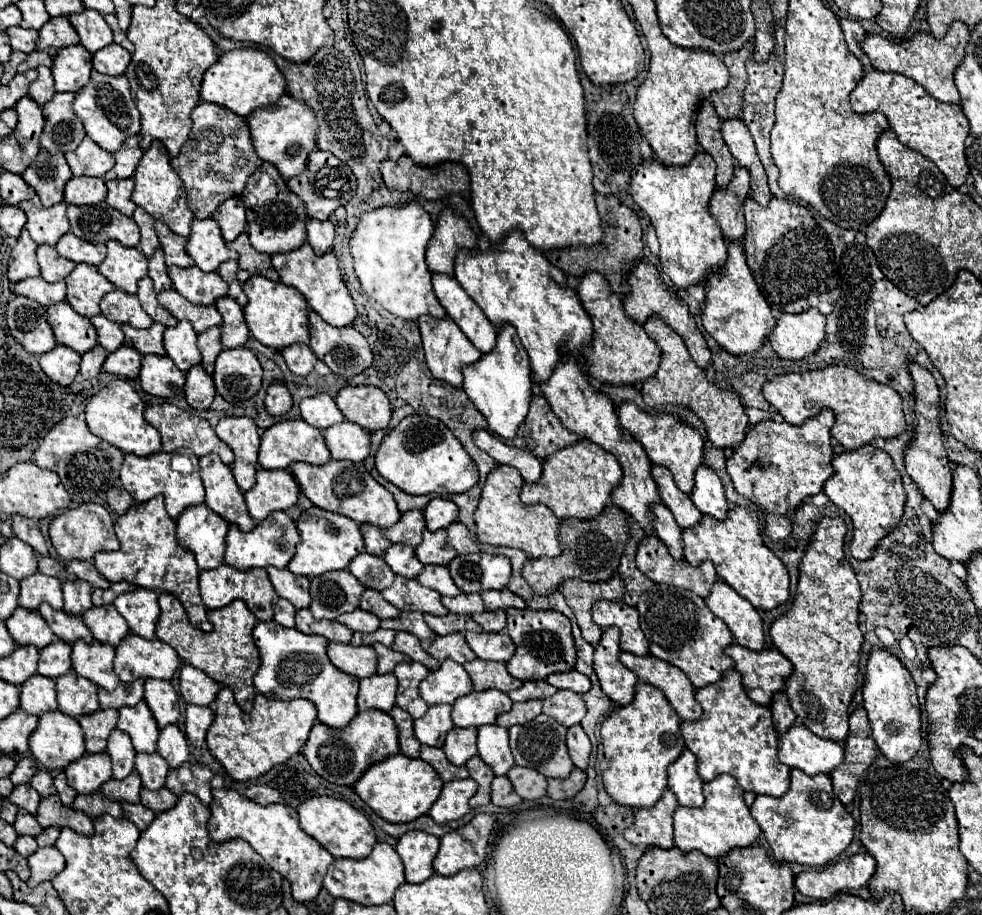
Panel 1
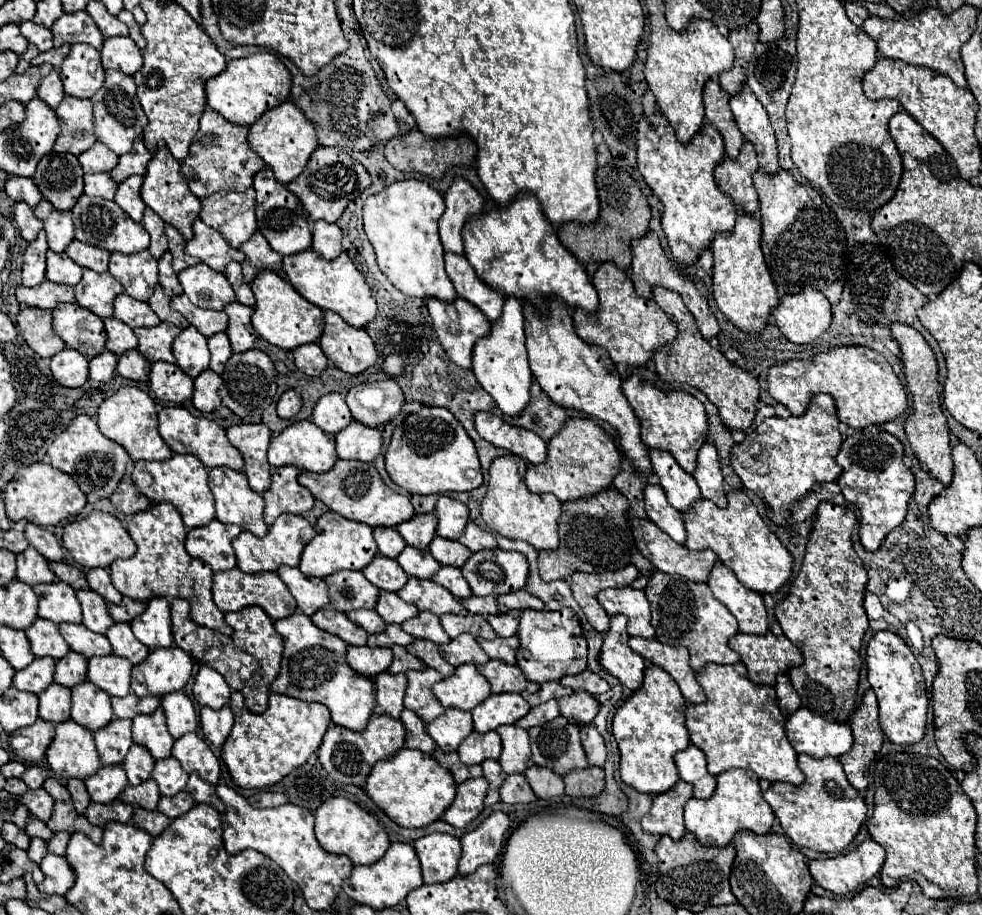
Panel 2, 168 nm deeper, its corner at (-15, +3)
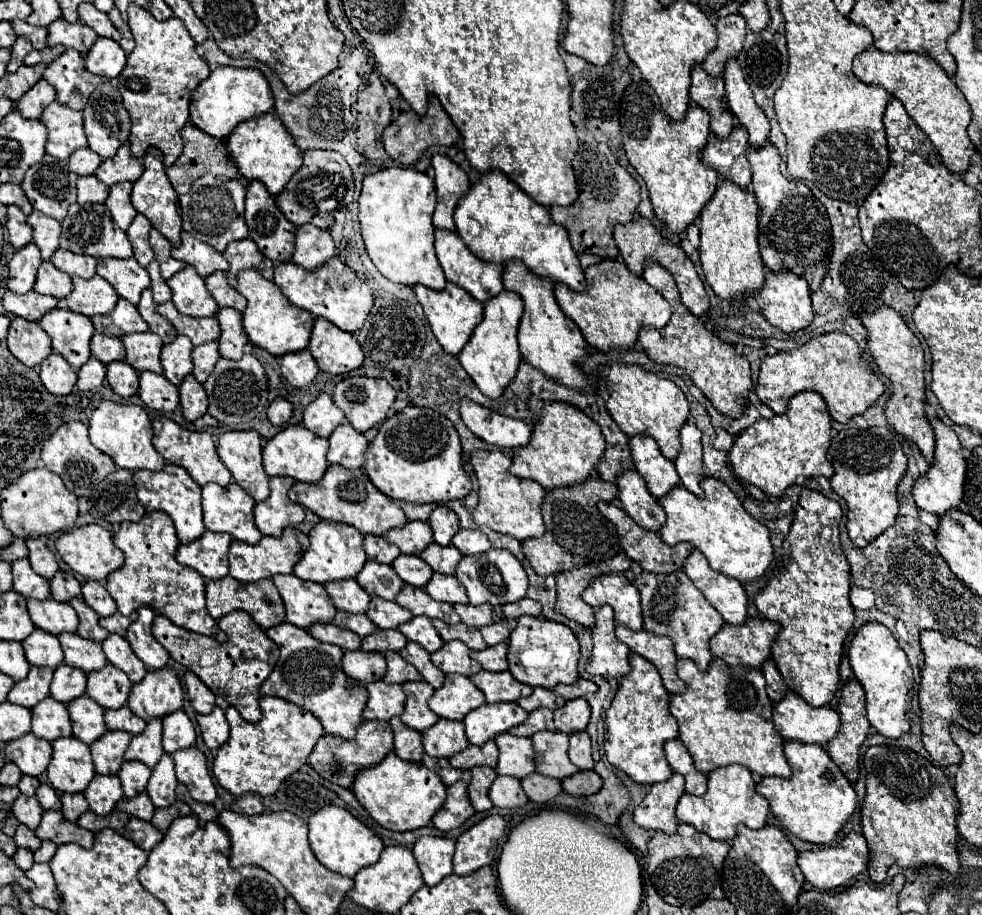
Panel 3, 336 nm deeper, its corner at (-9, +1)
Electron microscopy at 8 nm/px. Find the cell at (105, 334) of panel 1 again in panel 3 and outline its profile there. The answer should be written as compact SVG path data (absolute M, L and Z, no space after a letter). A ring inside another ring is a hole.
M95 333L91 339L91 357L99 359L105 365L113 361L125 361L125 347L117 337Z

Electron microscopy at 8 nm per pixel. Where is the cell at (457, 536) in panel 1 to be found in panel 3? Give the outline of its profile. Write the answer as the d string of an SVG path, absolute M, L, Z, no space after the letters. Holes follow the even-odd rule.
M461 529L461 531L451 539L451 545L457 547L463 555L483 553L483 551L491 549L491 543L489 543L487 535L483 535L481 531L465 531L465 529Z

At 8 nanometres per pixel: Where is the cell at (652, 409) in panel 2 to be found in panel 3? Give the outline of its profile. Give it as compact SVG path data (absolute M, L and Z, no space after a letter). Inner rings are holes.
M607 363L599 369L599 377L605 383L607 391L605 407L613 421L621 427L621 431L629 437L637 433L651 435L657 441L661 453L669 461L675 461L679 451L679 429L689 417L689 403L685 393L671 379L663 379L655 373L649 373L639 365Z

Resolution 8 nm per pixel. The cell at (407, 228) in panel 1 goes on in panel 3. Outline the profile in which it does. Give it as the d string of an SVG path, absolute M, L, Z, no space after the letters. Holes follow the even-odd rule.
M387 167L363 179L359 197L359 221L367 253L375 267L391 281L403 285L425 285L441 291L445 275L433 247L433 211L437 195L429 175L411 167Z

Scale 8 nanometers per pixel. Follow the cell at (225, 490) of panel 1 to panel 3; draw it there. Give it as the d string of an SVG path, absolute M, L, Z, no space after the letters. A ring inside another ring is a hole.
M209 483L203 489L203 521L209 531L229 533L233 539L255 545L261 539L253 521L255 501L237 485L219 487Z

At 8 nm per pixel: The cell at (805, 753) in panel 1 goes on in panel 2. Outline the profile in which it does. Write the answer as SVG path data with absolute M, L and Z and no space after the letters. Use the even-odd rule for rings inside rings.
M805 707L787 719L785 731L797 755L809 755L813 759L837 759L853 747L853 733L847 723L827 723Z

